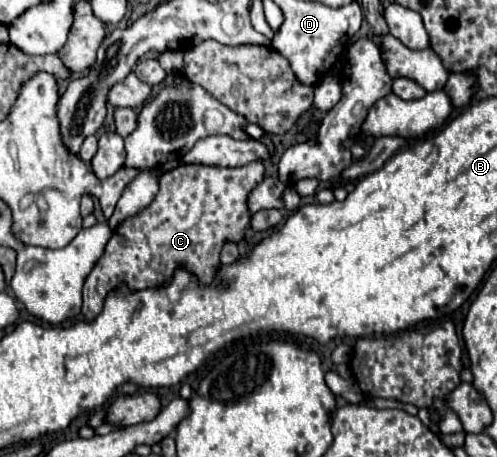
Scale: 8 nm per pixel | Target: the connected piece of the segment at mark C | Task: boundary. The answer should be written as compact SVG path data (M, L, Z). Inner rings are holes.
M250 162L238 168L180 164L176 170L164 172L160 176L160 192L152 204L126 218L112 232L102 258L88 274L84 282L84 318L92 322L104 306L104 298L120 288L120 284L126 284L132 292L162 288L174 278L178 268L188 270L202 284L212 284L222 246L226 242L236 242L236 238L244 238L246 224L250 224L246 198L262 178L262 162Z

